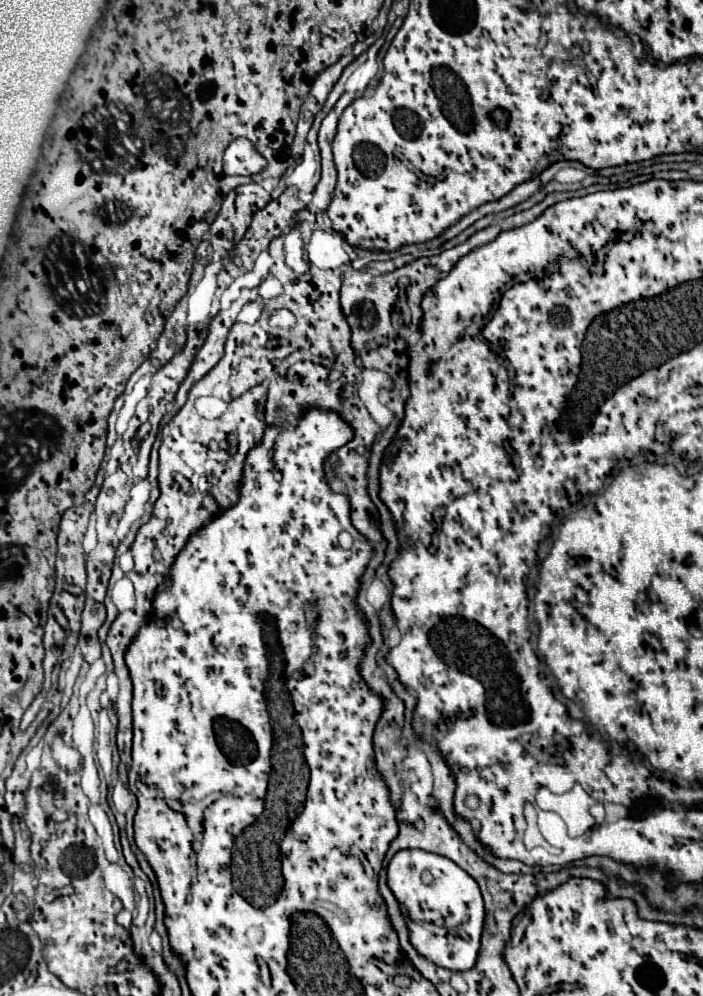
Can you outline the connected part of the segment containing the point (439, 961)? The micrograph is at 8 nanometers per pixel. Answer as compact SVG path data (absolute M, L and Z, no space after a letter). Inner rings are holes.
M420 849L398 851L388 865L388 887L400 903L400 911L410 931L410 943L412 947L416 947L416 951L422 957L450 971L468 971L474 967L480 953L480 939L482 939L482 927L484 927L484 899L480 895L480 887L476 887L476 881L464 869L456 867L456 863L436 853L428 853ZM424 871L430 871L434 875L432 885L424 885L420 881L420 875Z

